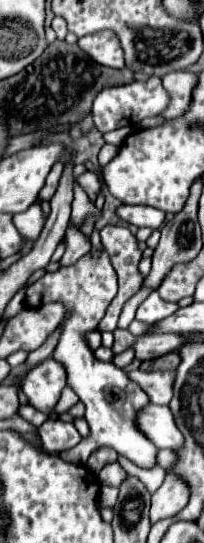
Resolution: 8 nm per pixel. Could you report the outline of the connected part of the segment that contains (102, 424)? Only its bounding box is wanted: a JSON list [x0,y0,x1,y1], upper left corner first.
[26,251,158,469]

